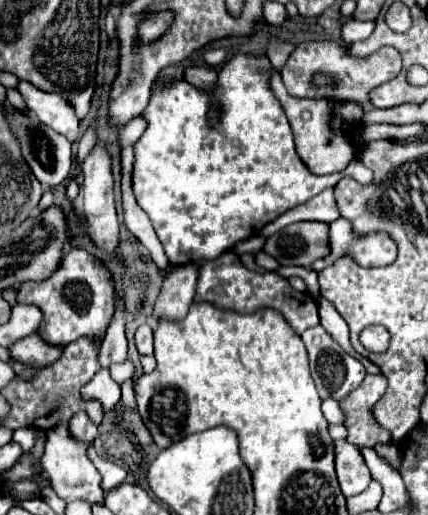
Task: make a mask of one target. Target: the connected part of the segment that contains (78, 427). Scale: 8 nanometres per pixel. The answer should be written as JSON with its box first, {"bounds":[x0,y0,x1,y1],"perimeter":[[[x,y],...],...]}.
{"bounds":[69,413,97,443],"perimeter":[[[85,413],[73,415],[73,419],[69,421],[69,431],[71,431],[71,437],[79,443],[93,441],[97,435],[97,427],[89,421],[89,417]]]}

